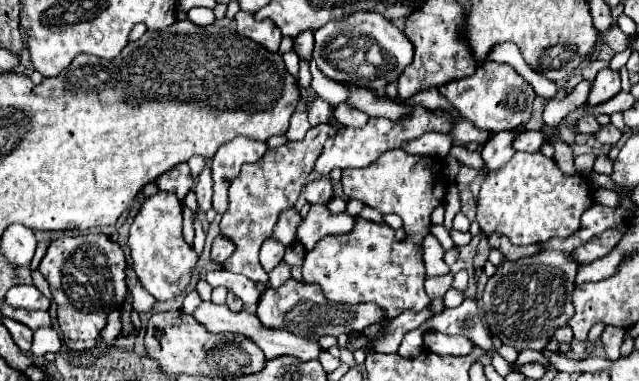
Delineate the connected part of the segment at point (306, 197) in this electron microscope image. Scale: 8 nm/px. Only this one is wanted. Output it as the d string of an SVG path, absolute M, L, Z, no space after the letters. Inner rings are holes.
M320 178L320 180L312 180L308 182L302 189L300 200L296 203L295 209L300 212L301 205L308 204L328 204L332 198L332 182L328 178Z

